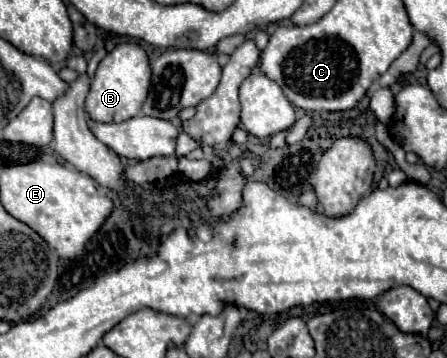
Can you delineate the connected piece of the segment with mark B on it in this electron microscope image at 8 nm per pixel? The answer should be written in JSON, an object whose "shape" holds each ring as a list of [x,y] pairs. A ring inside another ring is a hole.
{"shape":[[[122,43],[112,53],[108,53],[94,75],[90,93],[86,97],[86,113],[96,123],[122,123],[140,113],[142,103],[146,101],[150,85],[150,65],[144,49],[138,45]]]}

